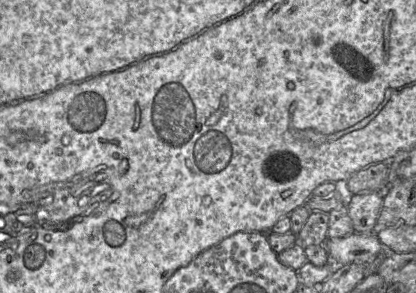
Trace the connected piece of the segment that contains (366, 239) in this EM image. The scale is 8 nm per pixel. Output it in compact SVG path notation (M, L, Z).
M353 233L347 237L329 238L324 243L330 260L338 266L350 263L366 264L369 272L376 272L384 247L375 233Z

